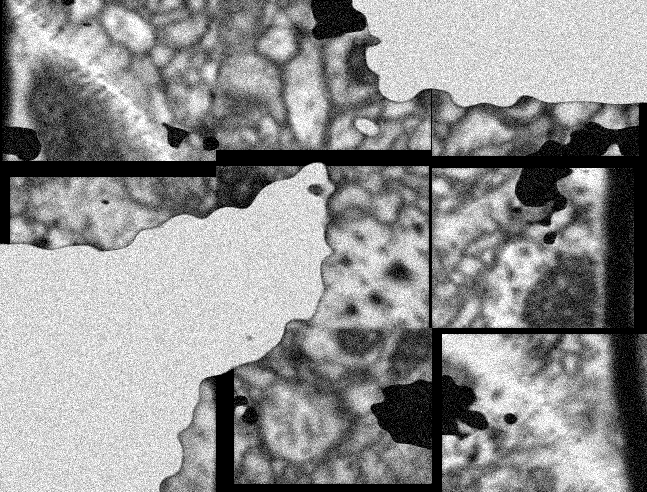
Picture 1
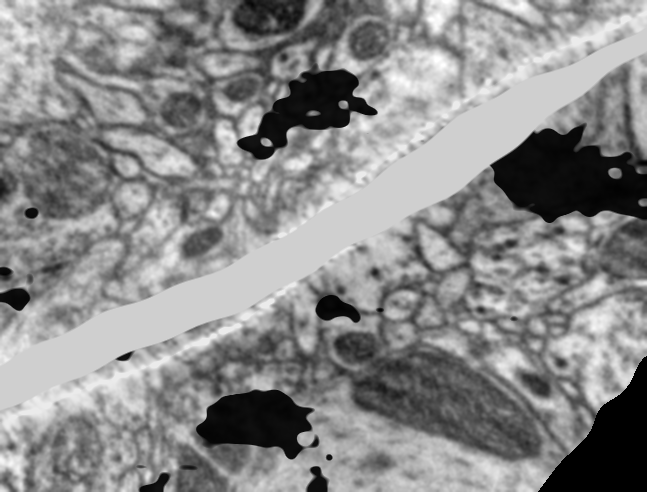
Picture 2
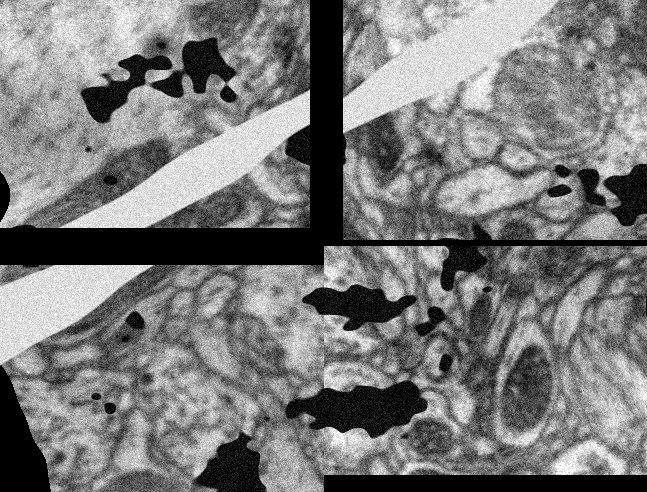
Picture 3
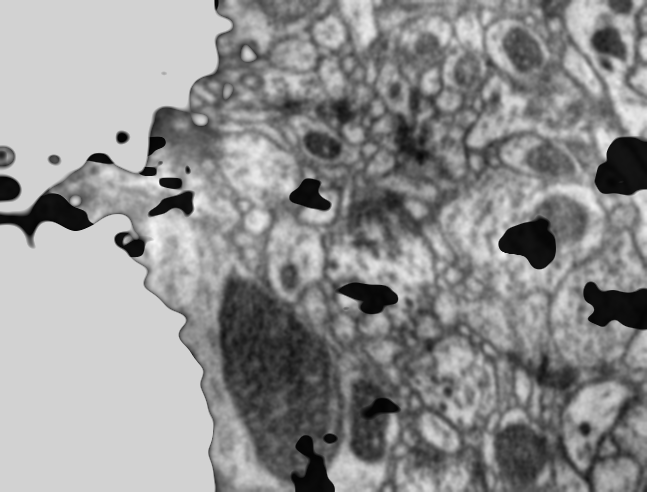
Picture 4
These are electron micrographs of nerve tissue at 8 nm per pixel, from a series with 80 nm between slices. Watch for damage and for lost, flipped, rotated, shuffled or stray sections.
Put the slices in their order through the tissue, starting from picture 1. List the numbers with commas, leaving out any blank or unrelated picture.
1, 3, 2, 4

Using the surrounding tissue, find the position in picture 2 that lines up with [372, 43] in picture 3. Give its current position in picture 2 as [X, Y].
[122, 286]

